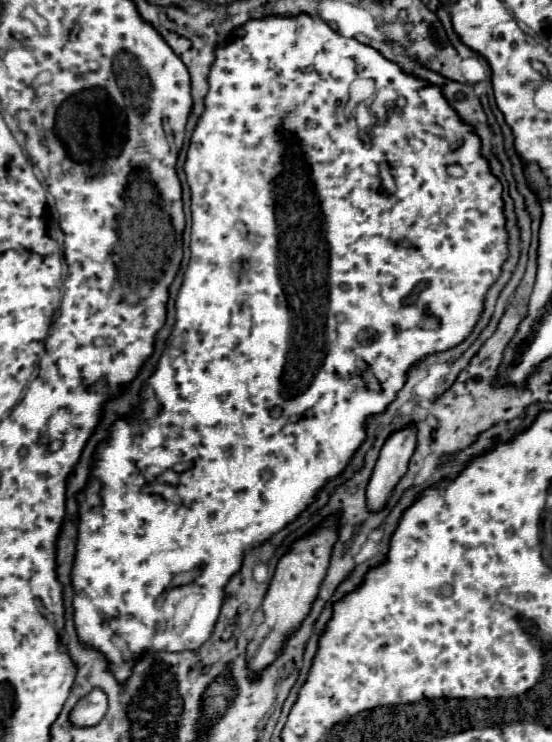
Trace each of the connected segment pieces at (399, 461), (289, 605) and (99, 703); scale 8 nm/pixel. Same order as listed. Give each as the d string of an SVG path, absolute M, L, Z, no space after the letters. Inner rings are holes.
M413 426L389 436L385 446L381 448L379 460L375 464L373 476L367 486L369 512L381 512L385 508L389 494L407 472L407 464L415 450L415 444L417 444L417 438L415 438Z
M337 516L327 518L325 524L319 530L315 530L307 538L297 540L293 544L291 552L285 554L279 560L275 576L273 576L273 580L269 584L267 596L265 596L265 600L261 604L265 620L259 626L255 626L253 638L247 644L247 666L251 670L251 674L249 674L251 680L255 676L259 676L269 664L273 664L273 660L277 660L277 656L281 656L281 650L283 650L285 640L289 638L289 634L297 632L297 628L301 626L301 622L309 614L309 610L313 606L313 600L317 598L319 586L321 586L321 582L325 578L325 572L327 572L331 548L333 548L335 540L337 540L335 526L337 526Z
M93 688L91 694L81 698L71 712L71 722L77 726L95 726L107 712L107 696L101 688Z

